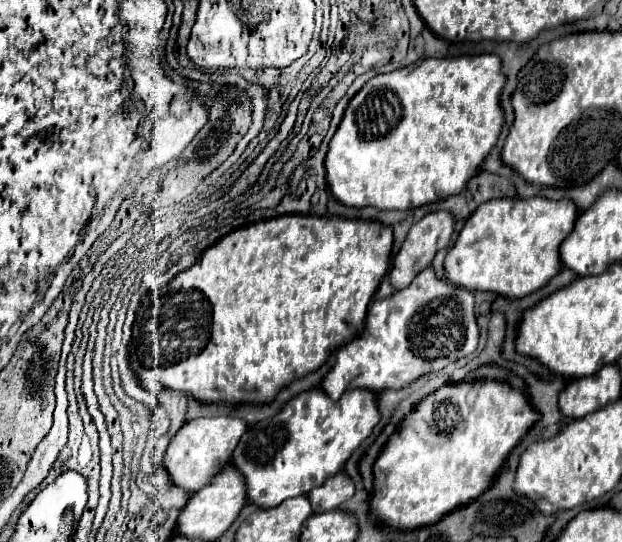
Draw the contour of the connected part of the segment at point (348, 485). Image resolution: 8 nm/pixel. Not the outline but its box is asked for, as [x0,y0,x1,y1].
[308,472,354,514]

